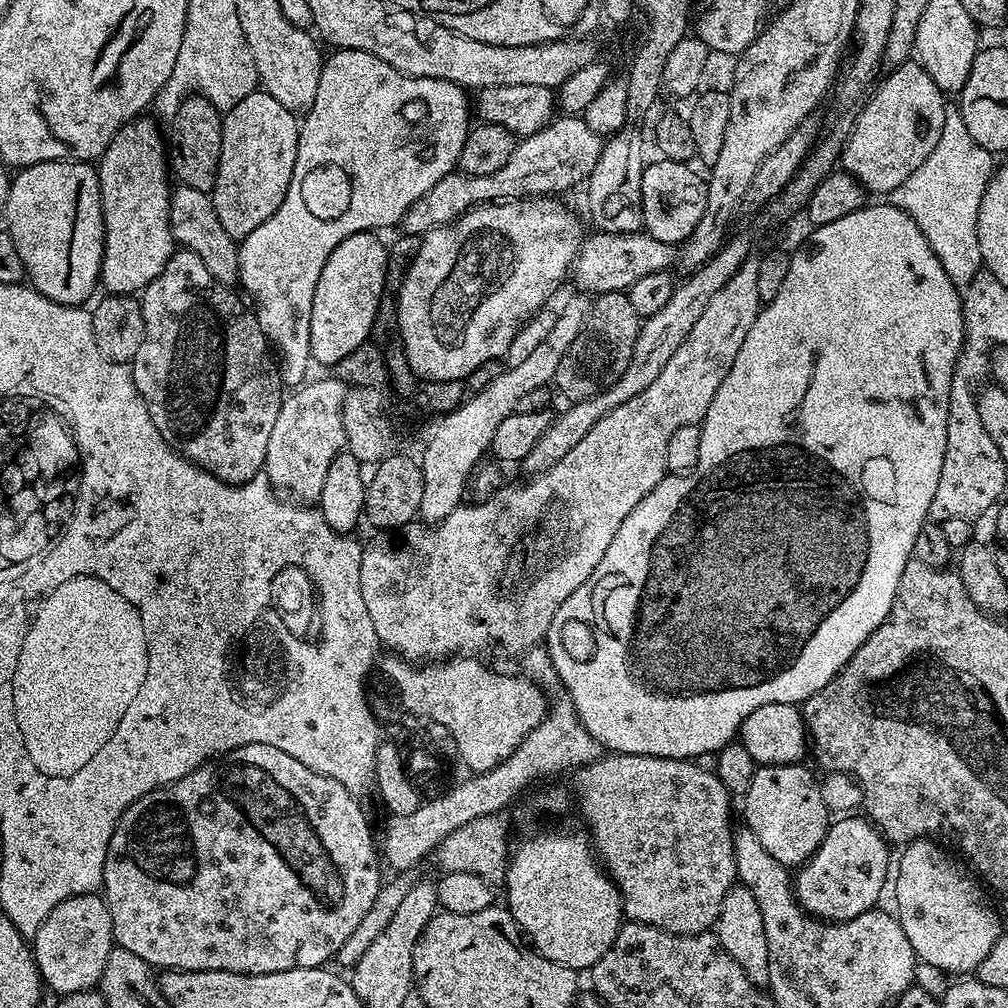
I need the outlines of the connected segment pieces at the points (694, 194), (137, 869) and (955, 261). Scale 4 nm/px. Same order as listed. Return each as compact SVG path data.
M666 160L645 163L641 182L641 218L643 231L658 238L658 242L681 245L698 226L698 218L706 210L708 185L703 175L692 169L691 163L682 160Z
M251 744L226 752L172 784L155 788L124 811L114 826L114 834L106 850L102 895L110 910L115 947L138 954L138 958L151 964L153 969L177 972L230 970L234 974L274 974L278 970L327 965L327 960L339 953L342 942L346 942L346 938L358 930L362 918L366 918L370 906L374 906L374 898L382 883L378 840L375 835L372 837L368 816L360 803L350 790L346 790L346 786L342 786L342 782L334 782L334 778L326 778L302 766L298 758L290 758L290 754L265 744Z
M950 104L945 107L941 137L938 138L938 143L930 152L930 156L902 182L902 185L888 194L890 204L914 218L914 222L922 230L923 236L930 242L931 249L942 262L943 269L959 288L968 285L983 267L981 247L978 244L977 236L978 210L981 209L982 195L985 194L989 178L996 169L994 160L993 153L978 146L971 137L962 120L959 107Z

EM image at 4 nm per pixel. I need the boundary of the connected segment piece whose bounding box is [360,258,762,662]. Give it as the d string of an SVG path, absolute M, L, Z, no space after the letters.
M759 259L745 260L734 278L710 298L702 318L694 322L694 330L678 346L662 374L637 397L610 410L550 470L525 479L525 484L501 487L489 500L461 503L437 524L421 526L412 522L403 530L377 531L368 541L365 539L360 567L362 602L366 602L370 622L374 622L377 641L409 662L448 658L461 650L488 648L491 644L517 654L537 647L547 637L558 606L594 574L630 510L664 479L666 446L674 430L700 424L706 410L710 410L722 378L730 374L730 366L734 366L734 358L738 358L738 350L742 350L742 342L746 342L746 334L750 334L750 326L760 313L758 268Z

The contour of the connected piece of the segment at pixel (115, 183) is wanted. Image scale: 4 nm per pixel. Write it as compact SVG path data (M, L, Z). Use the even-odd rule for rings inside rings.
M129 120L114 134L98 161L100 177L100 201L104 215L104 257L100 267L99 283L108 294L140 294L144 287L166 266L174 251L170 214L173 185L170 181L170 165L166 155L166 140L162 128L152 120Z

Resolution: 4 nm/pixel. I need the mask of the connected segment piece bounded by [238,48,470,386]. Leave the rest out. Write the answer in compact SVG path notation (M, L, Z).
M341 48L331 54L333 56L320 65L318 94L314 94L312 107L299 121L298 154L286 198L282 198L282 206L278 206L276 213L266 218L258 230L239 241L238 284L248 291L247 299L256 314L258 326L262 326L262 334L278 357L280 382L284 386L305 383L309 375L308 364L313 363L310 306L326 258L330 258L336 247L355 232L399 225L406 210L414 206L434 182L459 165L462 146L470 131L470 96L459 84L442 78L404 76L366 50Z

